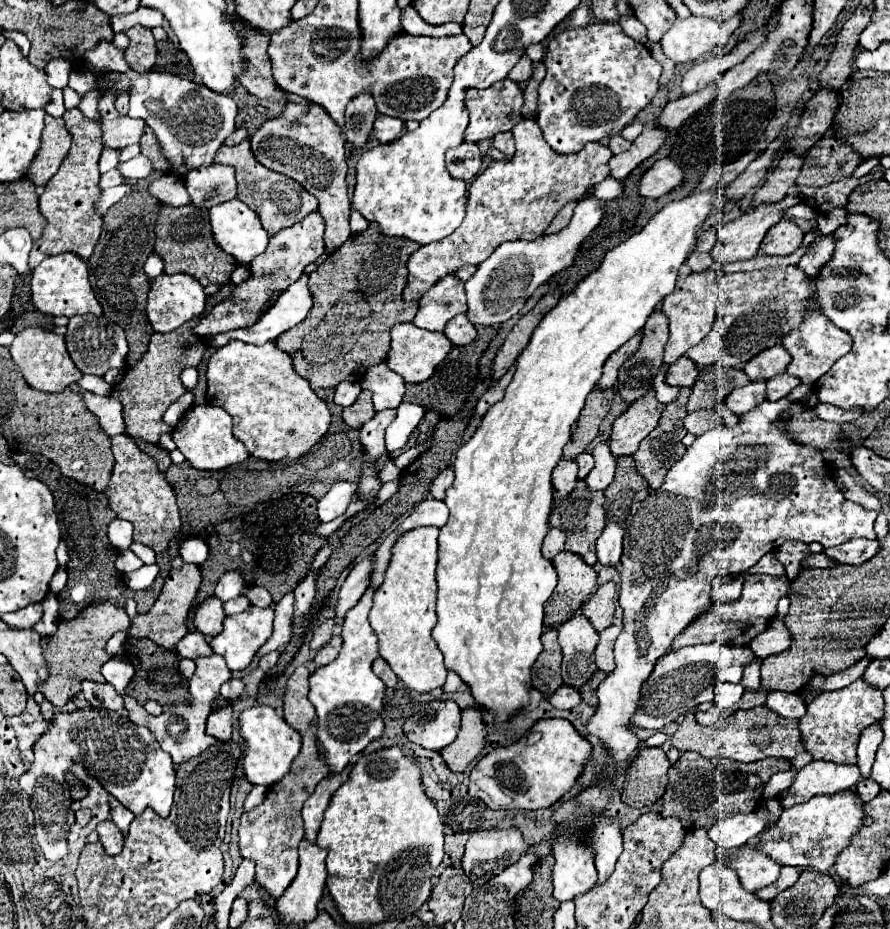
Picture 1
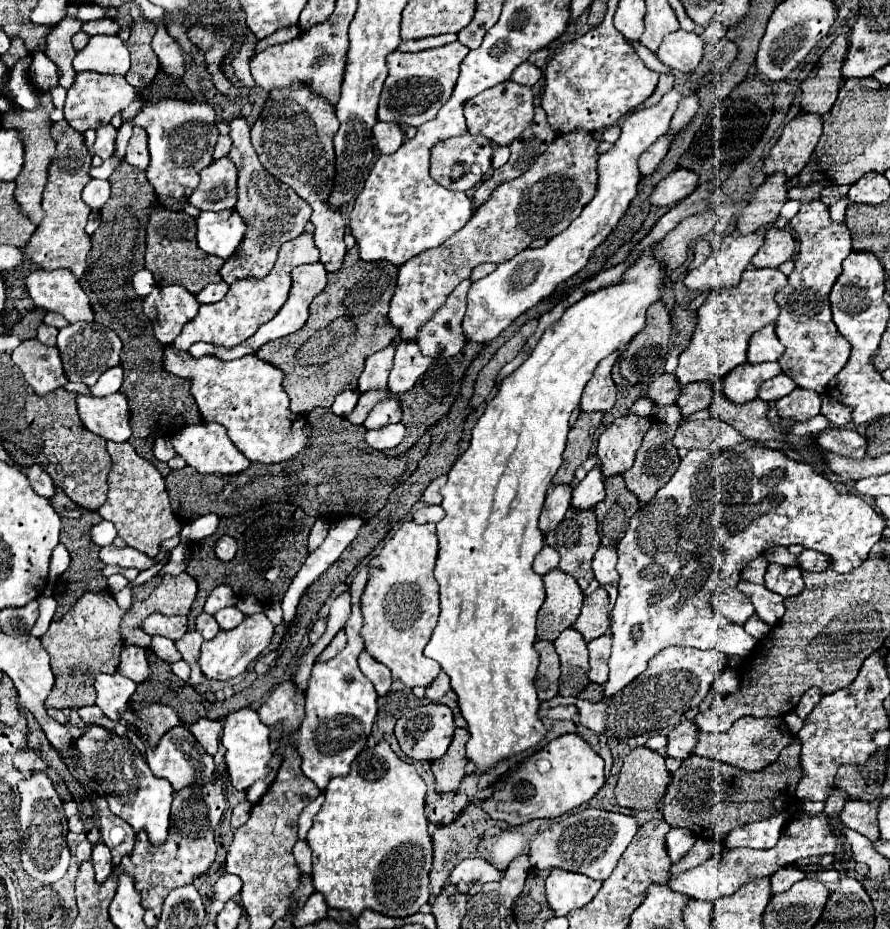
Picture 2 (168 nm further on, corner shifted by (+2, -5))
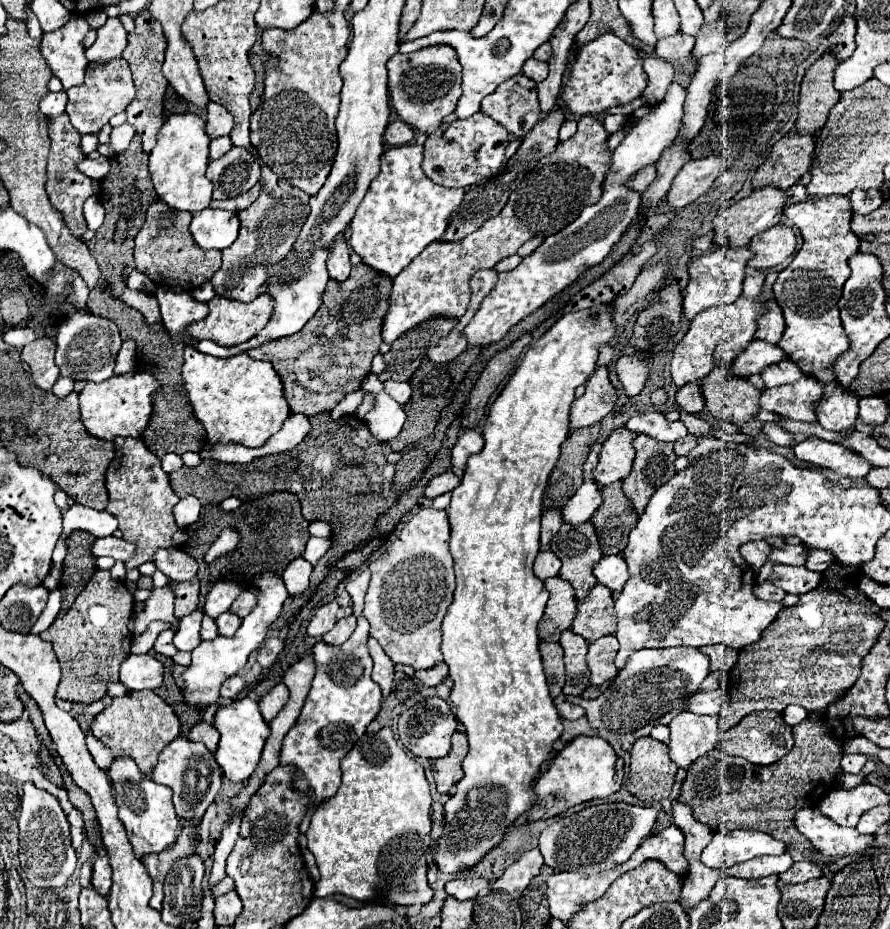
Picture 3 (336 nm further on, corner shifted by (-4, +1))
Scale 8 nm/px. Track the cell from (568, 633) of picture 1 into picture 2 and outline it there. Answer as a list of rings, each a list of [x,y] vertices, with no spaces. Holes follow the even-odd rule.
[[[566,628],[554,640],[562,664],[560,696],[578,696],[588,680],[588,644],[576,628]]]

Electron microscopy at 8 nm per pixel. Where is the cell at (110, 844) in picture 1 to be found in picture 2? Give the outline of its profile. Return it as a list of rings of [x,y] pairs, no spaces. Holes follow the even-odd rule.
[[[96,842],[92,850],[94,870],[96,870],[96,882],[104,882],[112,872],[112,854],[110,848],[106,848],[104,842]]]

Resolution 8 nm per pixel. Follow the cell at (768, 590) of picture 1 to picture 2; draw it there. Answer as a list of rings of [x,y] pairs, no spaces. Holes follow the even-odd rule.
[[[758,558],[754,560],[754,562],[750,562],[750,564],[742,570],[740,578],[746,580],[746,582],[750,582],[750,584],[762,584],[768,565],[769,562],[766,558]]]

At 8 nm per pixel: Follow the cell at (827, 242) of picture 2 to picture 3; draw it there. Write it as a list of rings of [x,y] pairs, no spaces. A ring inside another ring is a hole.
[[[848,196],[808,198],[806,202],[792,204],[784,210],[784,214],[794,226],[798,226],[804,242],[790,266],[778,274],[774,284],[776,302],[786,318],[786,330],[780,338],[780,346],[790,356],[790,360],[800,364],[804,374],[832,382],[834,372],[828,366],[834,364],[838,354],[848,350],[848,338],[838,312],[838,300],[842,296],[842,286],[850,276],[848,258],[858,252],[860,244],[856,234],[850,230],[850,200]]]

